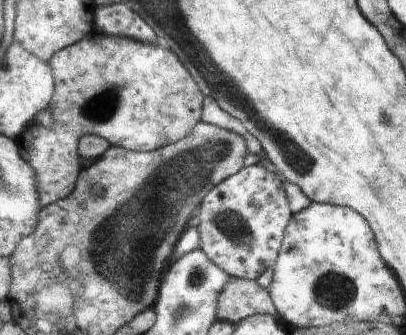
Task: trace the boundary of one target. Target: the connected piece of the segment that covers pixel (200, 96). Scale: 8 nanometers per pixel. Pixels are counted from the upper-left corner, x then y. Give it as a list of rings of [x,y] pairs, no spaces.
[[[94,30],[84,40],[58,51],[50,64],[57,78],[57,92],[48,114],[36,124],[28,125],[24,134],[16,138],[23,157],[37,170],[43,208],[69,198],[77,189],[84,168],[79,150],[84,135],[96,133],[109,139],[113,145],[128,146],[132,150],[158,150],[186,139],[204,121],[207,96],[197,78],[179,54],[161,44]]]

